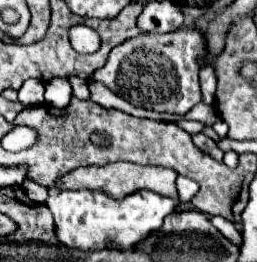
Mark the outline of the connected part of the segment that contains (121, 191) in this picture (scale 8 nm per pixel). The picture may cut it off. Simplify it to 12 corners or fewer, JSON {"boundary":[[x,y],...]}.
{"boundary":[[132,162],[80,166],[58,190],[176,196],[176,172]]}

